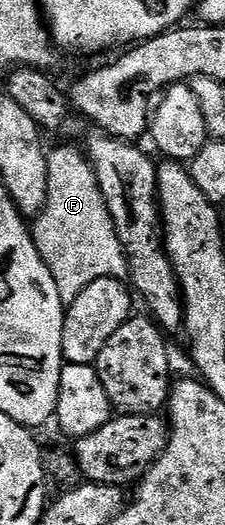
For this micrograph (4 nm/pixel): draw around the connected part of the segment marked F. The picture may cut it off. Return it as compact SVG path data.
M51 149L47 155L49 195L45 207L30 226L37 251L57 283L63 305L71 305L77 295L96 279L126 280L128 259L121 247L109 207L101 195L91 162L75 149Z

